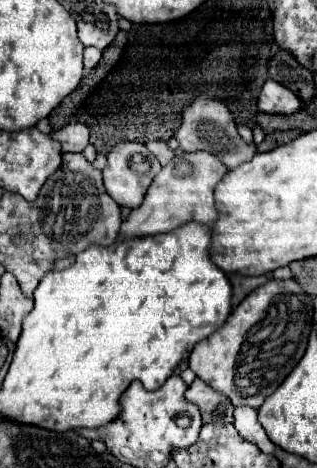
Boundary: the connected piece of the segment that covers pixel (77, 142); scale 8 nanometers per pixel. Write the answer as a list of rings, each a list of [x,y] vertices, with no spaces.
[[[69,123],[53,133],[53,139],[61,143],[63,151],[81,153],[89,143],[89,127],[83,123]]]

